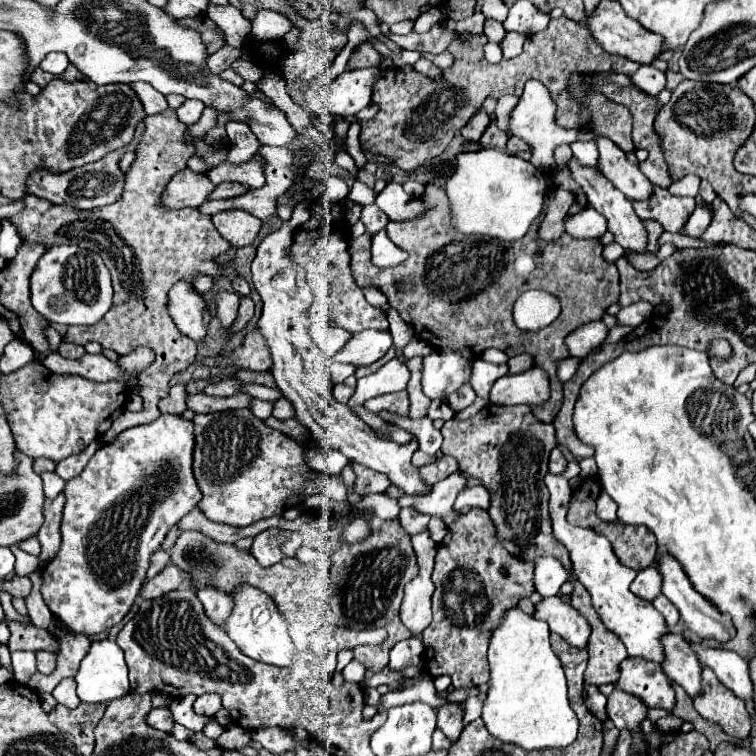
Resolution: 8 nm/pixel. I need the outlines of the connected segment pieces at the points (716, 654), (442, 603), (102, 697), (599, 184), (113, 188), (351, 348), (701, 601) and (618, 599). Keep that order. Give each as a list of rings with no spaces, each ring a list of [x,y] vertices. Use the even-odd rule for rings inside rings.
[[[688,641],[690,647],[694,649],[694,653],[698,655],[702,665],[708,665],[716,677],[726,683],[726,687],[740,697],[742,701],[748,701],[754,697],[754,685],[750,681],[750,675],[746,671],[748,661],[744,661],[738,653],[734,651],[726,651],[726,649],[712,649],[712,647],[704,647],[700,643],[692,643]]]
[[[470,509],[468,513],[460,513],[454,523],[450,523],[448,533],[438,549],[436,555],[436,565],[432,573],[432,581],[436,585],[434,597],[432,597],[432,611],[434,619],[432,623],[424,629],[424,645],[426,645],[426,665],[424,669],[428,671],[430,677],[440,677],[448,675],[452,679],[452,687],[460,689],[472,689],[480,687],[482,683],[488,683],[490,673],[488,673],[488,663],[486,663],[486,651],[488,651],[488,639],[492,629],[502,621],[504,613],[512,609],[518,599],[530,597],[534,591],[534,565],[526,563],[518,557],[512,559],[512,555],[494,539],[494,523],[484,509]]]
[[[114,641],[92,643],[76,675],[78,697],[84,703],[108,703],[130,691],[128,667],[122,649]]]
[[[574,159],[568,161],[568,169],[572,171],[572,177],[582,185],[590,205],[594,209],[598,209],[606,219],[608,219],[608,231],[614,235],[614,239],[624,247],[624,249],[630,249],[630,251],[636,251],[636,253],[644,253],[646,251],[646,245],[648,245],[648,231],[642,223],[642,219],[634,213],[634,207],[630,203],[630,199],[626,195],[622,195],[622,191],[618,191],[610,181],[606,181],[602,175],[598,175],[596,171],[590,171],[588,167],[580,167]]]
[[[112,151],[106,157],[102,157],[100,161],[72,169],[68,173],[54,175],[54,173],[42,169],[42,171],[36,171],[34,175],[28,177],[28,181],[26,181],[28,191],[30,191],[30,195],[48,199],[48,201],[58,203],[58,205],[70,205],[76,209],[98,209],[104,205],[112,205],[122,195],[124,181],[126,181],[126,175],[118,167],[118,161],[120,161],[120,151]]]
[[[362,331],[356,333],[342,351],[338,351],[334,357],[328,359],[328,365],[334,361],[342,363],[354,363],[358,367],[362,365],[372,365],[380,357],[386,355],[386,351],[392,347],[392,335],[390,331]]]
[[[660,553],[656,557],[656,565],[658,565],[658,573],[662,575],[662,593],[678,607],[684,625],[694,631],[698,637],[702,639],[716,639],[716,641],[728,641],[734,635],[734,625],[732,621],[722,615],[718,609],[714,609],[712,603],[708,603],[698,591],[694,591],[694,587],[688,581],[688,575],[684,573],[684,569],[678,565],[678,561],[670,555],[670,553]]]
[[[548,473],[544,481],[546,481],[546,487],[550,491],[550,517],[552,517],[554,537],[568,547],[570,559],[572,559],[572,565],[574,565],[574,575],[590,591],[592,603],[594,603],[596,611],[600,613],[602,621],[606,623],[606,627],[612,633],[616,633],[626,643],[626,649],[632,657],[642,657],[642,659],[648,659],[648,661],[664,663],[662,637],[666,633],[670,633],[670,629],[650,601],[638,599],[628,589],[632,579],[636,577],[636,571],[624,567],[618,561],[618,557],[612,551],[610,541],[604,535],[598,535],[596,531],[590,531],[590,529],[574,527],[566,521],[568,503],[570,503],[570,497],[572,497],[572,489],[568,485],[568,479],[564,479],[562,475]]]

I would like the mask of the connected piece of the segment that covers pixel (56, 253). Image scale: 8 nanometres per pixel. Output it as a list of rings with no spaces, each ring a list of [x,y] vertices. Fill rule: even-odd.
[[[56,245],[38,259],[30,277],[30,293],[34,309],[50,323],[94,325],[112,305],[110,271],[98,253],[78,245]]]

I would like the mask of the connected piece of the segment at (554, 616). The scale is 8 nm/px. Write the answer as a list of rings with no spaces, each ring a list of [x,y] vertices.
[[[560,595],[544,597],[534,611],[536,619],[544,619],[550,625],[552,633],[558,633],[574,647],[586,647],[590,637],[590,625],[578,611],[564,601]]]

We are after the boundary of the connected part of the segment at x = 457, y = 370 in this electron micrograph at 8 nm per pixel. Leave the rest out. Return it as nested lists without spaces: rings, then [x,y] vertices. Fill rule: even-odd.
[[[434,351],[422,361],[422,391],[428,399],[444,399],[458,391],[462,385],[470,383],[472,359],[466,359],[460,351]]]

